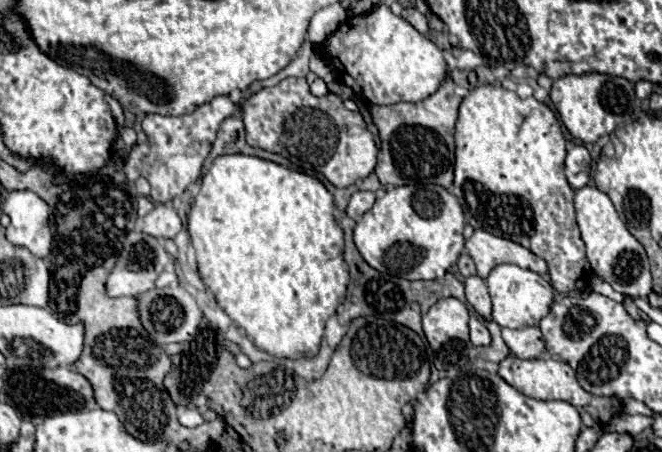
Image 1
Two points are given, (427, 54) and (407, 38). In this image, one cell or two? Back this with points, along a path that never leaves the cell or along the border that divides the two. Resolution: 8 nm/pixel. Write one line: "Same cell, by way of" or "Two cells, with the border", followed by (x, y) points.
Same cell, by way of (412, 47)

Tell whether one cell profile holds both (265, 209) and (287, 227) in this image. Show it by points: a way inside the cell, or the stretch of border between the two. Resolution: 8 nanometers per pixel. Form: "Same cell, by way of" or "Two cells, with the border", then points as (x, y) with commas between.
Same cell, by way of (279, 215)

